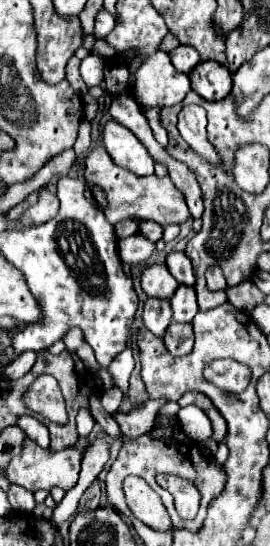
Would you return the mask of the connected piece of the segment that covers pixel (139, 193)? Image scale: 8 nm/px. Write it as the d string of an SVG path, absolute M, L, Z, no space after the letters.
M98 146L94 148L88 158L86 158L86 180L100 186L106 196L108 196L108 208L104 210L108 222L116 226L122 220L128 218L142 218L142 220L152 220L160 226L170 226L170 224L184 224L190 216L188 206L184 202L184 196L174 188L168 176L158 178L156 174L152 176L136 176L130 170L124 170L112 162L108 152Z

